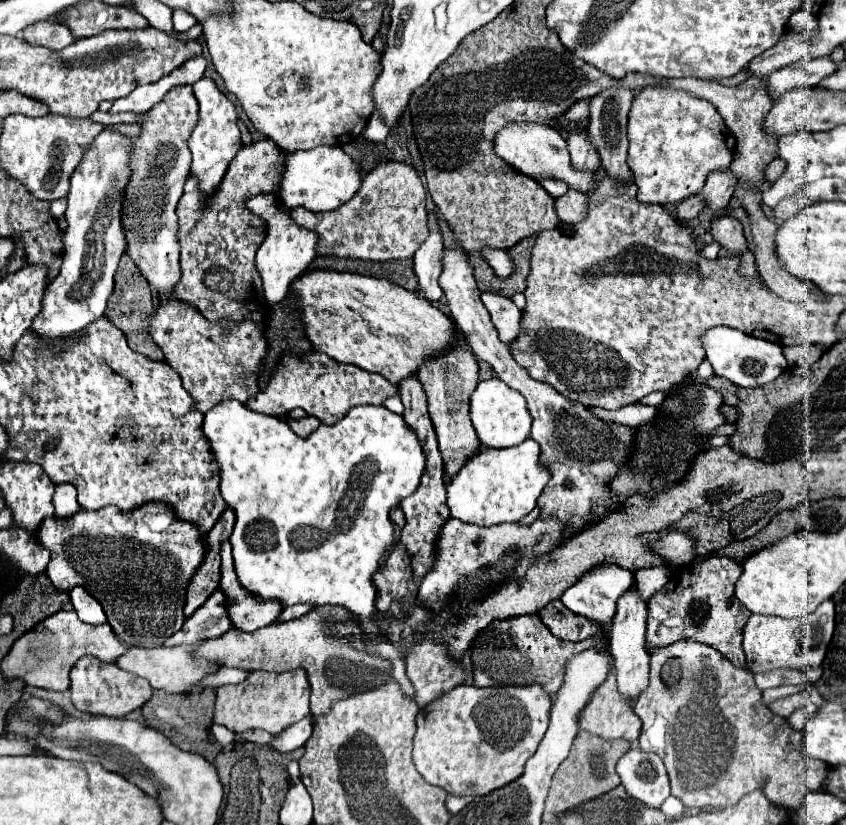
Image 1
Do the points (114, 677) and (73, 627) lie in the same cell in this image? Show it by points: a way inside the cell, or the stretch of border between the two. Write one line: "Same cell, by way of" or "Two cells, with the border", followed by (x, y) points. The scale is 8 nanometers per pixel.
Two cells, with the border (69, 690), (70, 671), (79, 658), (87, 655), (109, 664), (116, 664)

